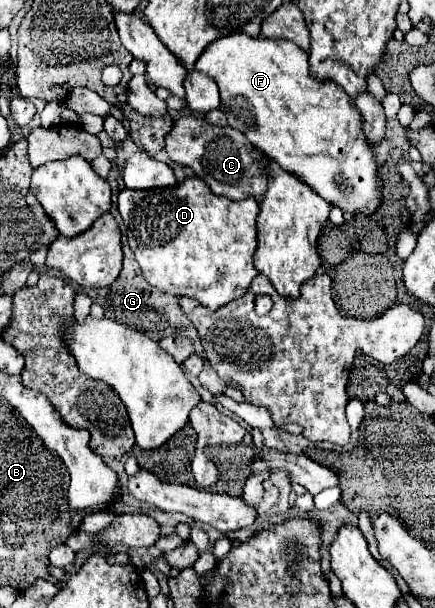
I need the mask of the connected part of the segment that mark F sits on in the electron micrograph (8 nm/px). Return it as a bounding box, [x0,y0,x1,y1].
[195,33,381,213]

